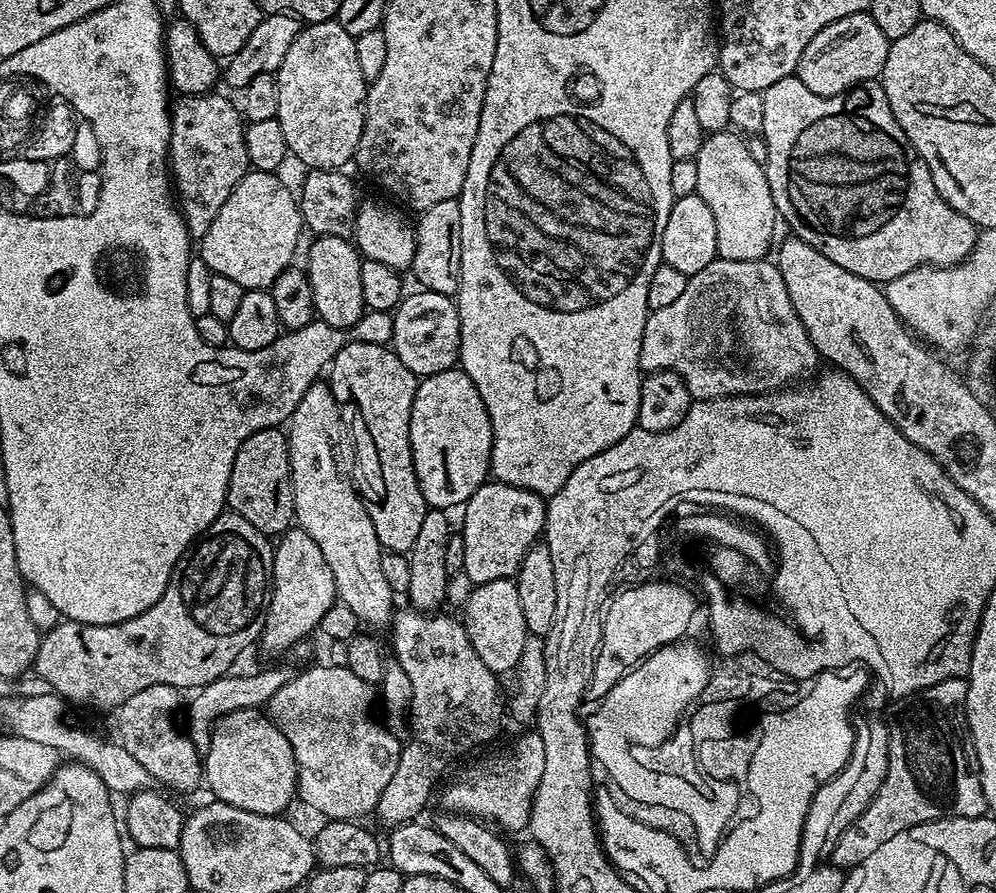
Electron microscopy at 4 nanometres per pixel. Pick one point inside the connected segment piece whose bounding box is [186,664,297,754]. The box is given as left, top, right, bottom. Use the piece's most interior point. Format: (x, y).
(210, 703)

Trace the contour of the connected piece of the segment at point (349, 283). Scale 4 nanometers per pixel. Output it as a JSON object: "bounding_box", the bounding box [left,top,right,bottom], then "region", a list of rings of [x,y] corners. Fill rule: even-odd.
{"bounding_box":[304,236,366,330],"region":[[[319,236],[313,241],[304,271],[309,278],[315,315],[329,328],[350,330],[366,312],[362,298],[362,256],[358,248],[343,236]]]}

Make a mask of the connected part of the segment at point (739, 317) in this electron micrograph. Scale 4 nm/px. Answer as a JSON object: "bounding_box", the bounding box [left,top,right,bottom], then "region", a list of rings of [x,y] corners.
{"bounding_box":[640,258,818,401],"region":[[[719,258],[710,262],[706,270],[698,270],[698,274],[688,277],[686,290],[670,306],[662,310],[651,310],[648,321],[642,334],[642,350],[640,351],[640,366],[645,373],[649,372],[676,372],[686,382],[693,401],[717,400],[719,396],[759,396],[761,392],[774,392],[783,389],[791,380],[799,376],[808,376],[816,368],[818,353],[814,342],[806,334],[806,326],[802,326],[802,318],[794,310],[794,302],[790,300],[790,294],[786,290],[786,282],[782,282],[780,269],[771,259],[747,260],[746,262],[734,262],[733,260],[721,260]]]}

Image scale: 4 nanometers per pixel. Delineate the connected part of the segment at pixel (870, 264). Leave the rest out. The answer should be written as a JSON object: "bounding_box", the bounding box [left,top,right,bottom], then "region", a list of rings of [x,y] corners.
{"bounding_box":[760,74,978,285],"region":[[[793,74],[782,78],[782,82],[774,82],[762,94],[764,100],[760,104],[760,120],[764,123],[764,148],[768,151],[768,160],[764,164],[764,173],[768,176],[770,182],[770,194],[774,198],[774,206],[779,219],[789,224],[791,235],[797,236],[802,242],[814,246],[830,262],[838,262],[842,270],[850,270],[850,274],[858,274],[858,278],[874,280],[877,284],[887,285],[889,280],[902,278],[902,274],[910,274],[910,270],[931,266],[934,268],[950,268],[961,264],[974,250],[978,229],[966,214],[958,214],[938,194],[938,186],[934,186],[934,178],[926,166],[926,162],[916,151],[911,142],[906,138],[902,126],[894,118],[890,110],[890,102],[886,102],[886,90],[880,85],[879,79],[868,80],[865,84],[857,84],[855,88],[848,92],[843,92],[840,96],[819,96],[806,86],[802,86],[800,77]]]}

